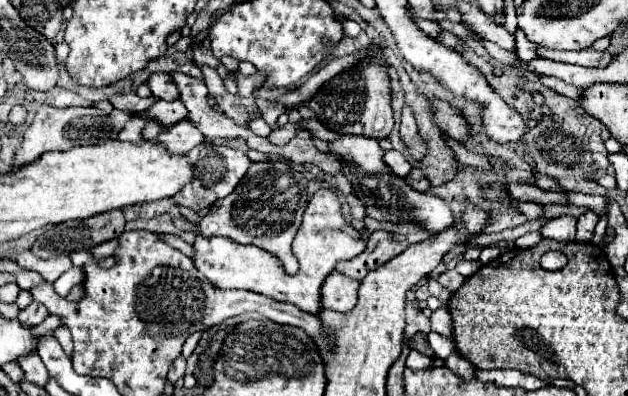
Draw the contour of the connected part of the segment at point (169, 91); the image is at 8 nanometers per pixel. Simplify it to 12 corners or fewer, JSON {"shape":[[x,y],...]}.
{"shape":[[167,73],[151,75],[147,85],[163,101],[179,99],[177,85]]}

